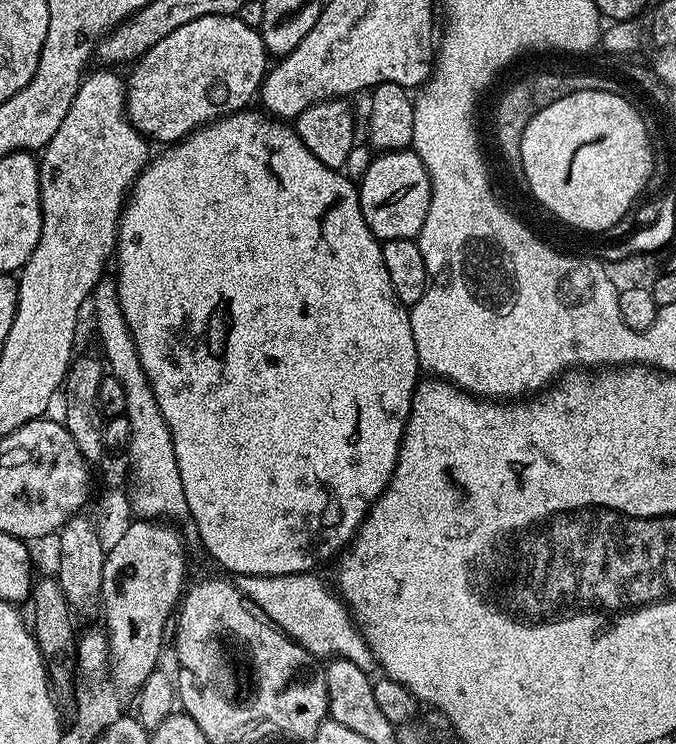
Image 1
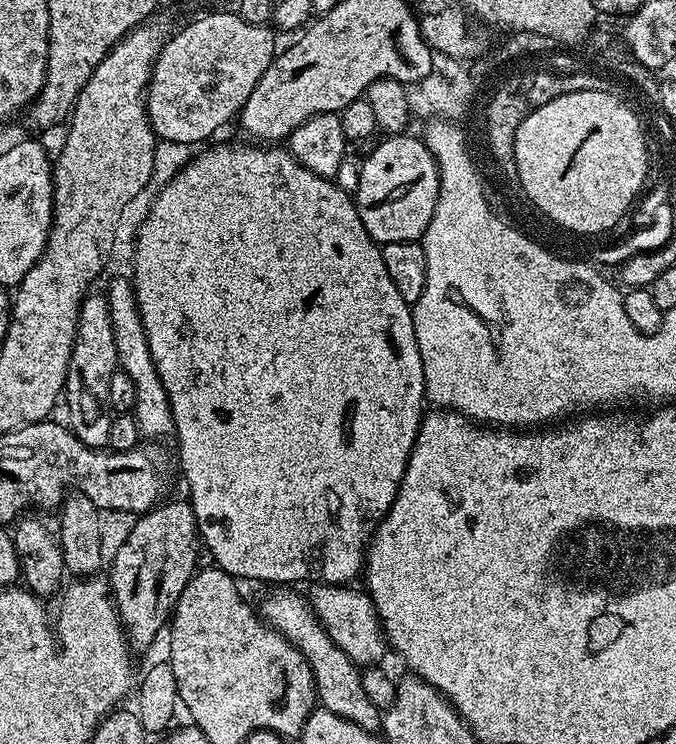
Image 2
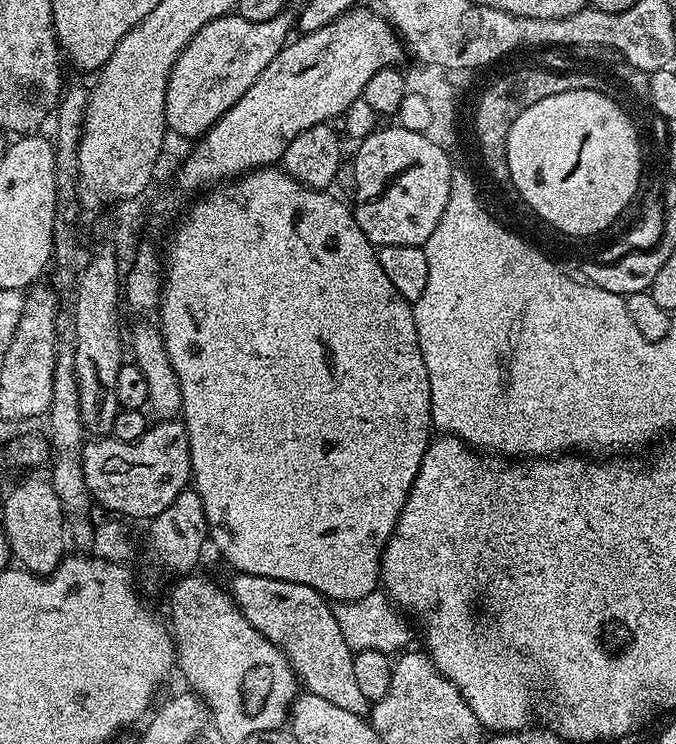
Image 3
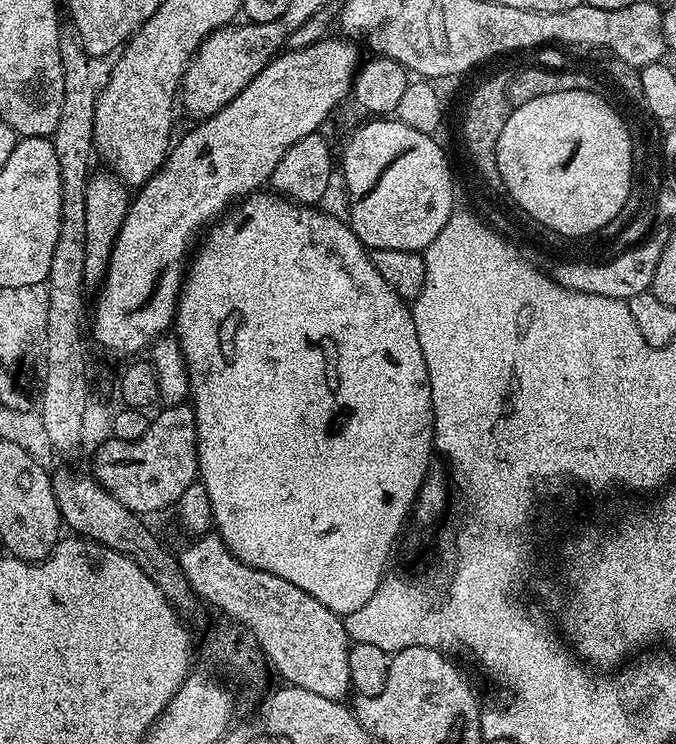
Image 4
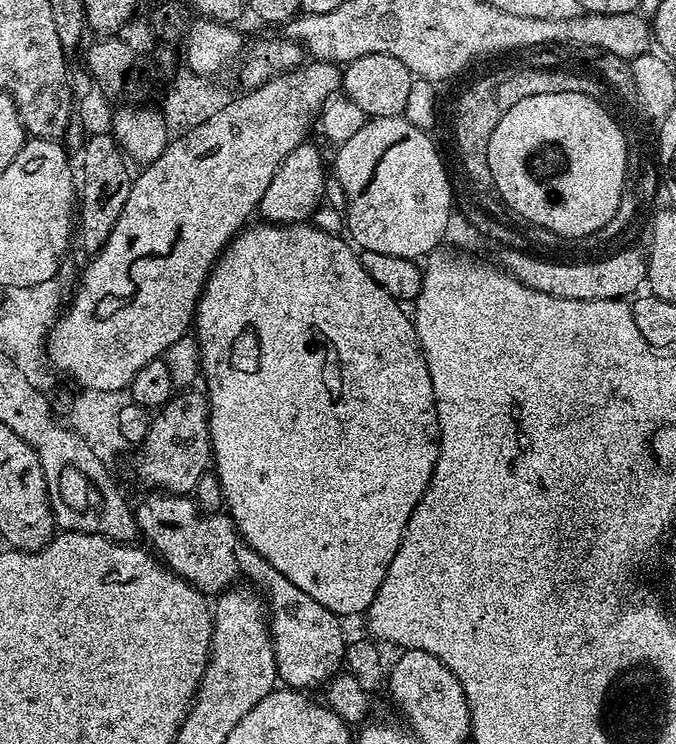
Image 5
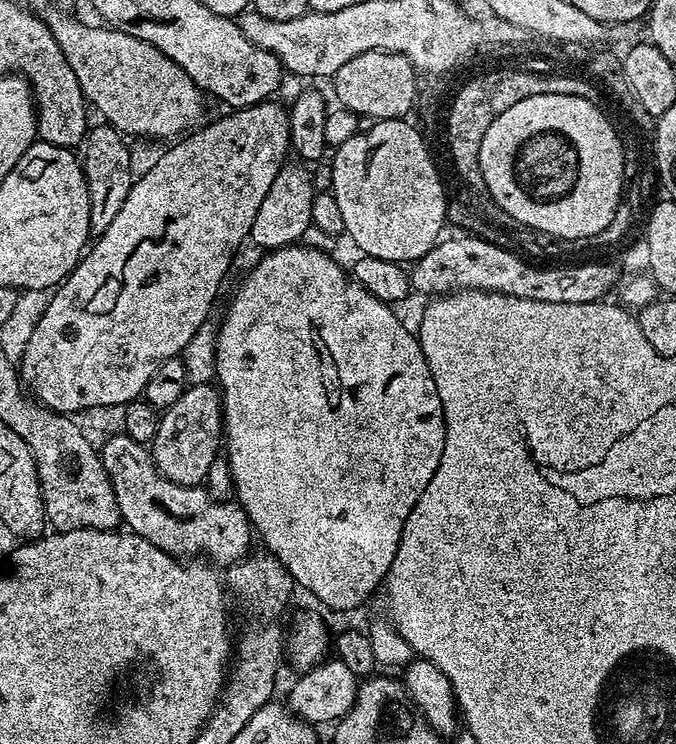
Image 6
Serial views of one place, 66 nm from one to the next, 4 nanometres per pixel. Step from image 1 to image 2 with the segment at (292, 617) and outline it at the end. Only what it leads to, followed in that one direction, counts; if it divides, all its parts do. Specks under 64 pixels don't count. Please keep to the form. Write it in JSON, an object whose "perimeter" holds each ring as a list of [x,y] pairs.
{"perimeter":[[[323,582],[315,585],[316,589],[310,592],[310,603],[314,614],[320,619],[320,624],[326,630],[326,634],[330,634],[330,638],[342,649],[357,666],[376,666],[381,663],[380,660],[384,656],[384,648],[386,652],[386,641],[384,638],[384,630],[380,626],[380,619],[376,613],[376,607],[371,598],[368,597],[367,591],[359,590],[355,592],[355,587],[341,586],[338,584],[326,584]]]}

